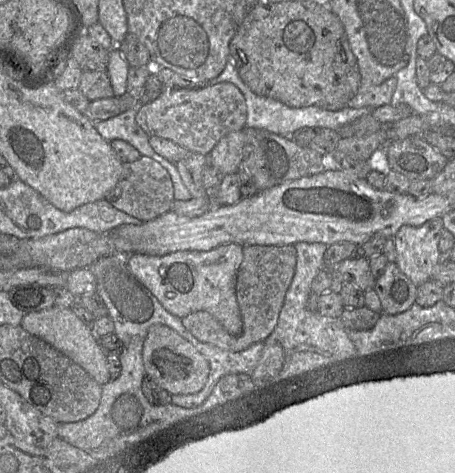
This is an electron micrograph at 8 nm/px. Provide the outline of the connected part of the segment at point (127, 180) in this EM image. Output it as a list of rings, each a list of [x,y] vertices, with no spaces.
[[[141,156],[134,162],[122,164],[118,182],[105,196],[116,209],[137,218],[141,222],[151,221],[171,209],[174,201],[174,188],[169,173],[158,162]]]

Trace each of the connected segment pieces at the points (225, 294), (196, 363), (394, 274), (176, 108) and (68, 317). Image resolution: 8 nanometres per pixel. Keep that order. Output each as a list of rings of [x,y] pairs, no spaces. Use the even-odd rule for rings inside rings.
[[[229,243],[209,251],[177,251],[162,256],[133,253],[128,257],[127,267],[169,313],[183,318],[193,312],[207,311],[227,332],[237,336],[243,329],[235,293],[242,248]]]
[[[163,324],[149,327],[142,350],[145,376],[171,395],[188,395],[200,391],[209,374],[209,363],[194,346],[172,328]]]
[[[387,263],[383,274],[374,284],[382,306],[382,312],[395,315],[406,311],[415,302],[418,287],[406,277],[396,263]]]
[[[222,82],[197,89],[165,87],[162,94],[154,101],[138,105],[137,124],[150,136],[171,140],[193,153],[208,155],[218,141],[230,132],[246,127],[247,107],[243,94],[232,83]]]
[[[54,305],[40,311],[25,313],[20,326],[81,366],[98,384],[103,385],[110,380],[107,357],[102,353],[95,333],[75,315],[71,307]]]

